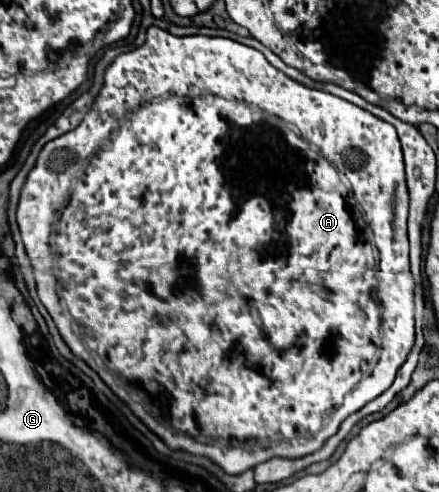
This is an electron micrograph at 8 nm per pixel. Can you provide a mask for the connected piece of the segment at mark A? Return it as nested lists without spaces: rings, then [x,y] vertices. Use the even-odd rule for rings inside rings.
[[[151,25],[151,27],[147,29],[147,39],[145,39],[145,43],[143,43],[141,47],[137,47],[137,49],[133,49],[133,51],[129,51],[129,53],[117,55],[117,57],[113,59],[113,63],[105,69],[103,87],[99,89],[99,93],[97,93],[97,97],[95,97],[91,109],[89,109],[87,115],[83,117],[83,121],[81,121],[75,129],[71,129],[69,133],[65,133],[65,135],[61,135],[61,137],[49,141],[49,143],[39,151],[37,163],[35,163],[35,167],[29,171],[27,181],[25,181],[25,185],[23,185],[23,189],[21,189],[21,195],[19,195],[17,225],[19,225],[19,233],[21,233],[21,239],[23,239],[23,245],[25,245],[25,253],[27,253],[29,261],[31,261],[31,267],[33,267],[35,283],[37,283],[37,295],[39,295],[41,303],[47,307],[49,315],[53,317],[53,321],[55,321],[55,325],[57,325],[57,329],[59,329],[63,341],[65,341],[67,347],[71,349],[71,353],[73,353],[75,357],[83,359],[93,371],[97,371],[99,377],[105,381],[105,385],[107,385],[107,387],[109,387],[109,389],[111,389],[111,391],[113,391],[113,393],[115,393],[115,395],[117,395],[117,397],[119,397],[119,399],[139,417],[139,419],[141,419],[141,423],[153,431],[169,449],[173,449],[173,451],[187,451],[187,453],[193,453],[193,455],[203,455],[203,457],[207,457],[207,459],[215,459],[215,457],[217,457],[215,463],[217,463],[225,473],[235,475],[235,473],[243,473],[243,471],[247,471],[247,469],[253,469],[255,465],[269,461],[269,459],[273,459],[273,457],[297,459],[297,457],[305,457],[305,455],[309,455],[309,453],[315,453],[317,449],[321,449],[321,445],[323,445],[331,435],[337,433],[341,421],[343,421],[347,415],[359,411],[365,403],[373,401],[373,399],[379,397],[383,391],[387,391],[387,389],[391,387],[391,383],[393,383],[393,379],[395,379],[399,367],[405,363],[405,359],[407,359],[407,355],[409,355],[409,351],[411,351],[411,347],[413,347],[413,341],[415,341],[415,329],[413,329],[413,289],[415,289],[415,281],[413,281],[411,271],[409,271],[407,205],[405,205],[405,203],[403,203],[403,205],[397,205],[397,199],[395,199],[395,191],[401,189],[403,185],[405,185],[405,171],[403,171],[401,143],[399,143],[399,137],[397,137],[395,127],[391,127],[389,123],[377,119],[377,117],[371,115],[371,113],[365,113],[363,109],[357,109],[355,105],[347,103],[345,99],[339,99],[339,97],[335,97],[335,95],[331,95],[331,93],[325,93],[325,91],[321,91],[321,89],[305,87],[303,83],[299,83],[299,81],[287,77],[285,73],[281,73],[279,69],[275,69],[273,65],[269,65],[267,59],[263,57],[263,53],[259,53],[259,51],[247,47],[247,45],[241,45],[241,43],[237,43],[237,41],[223,39],[223,37],[205,37],[205,35],[175,37],[175,35],[171,35],[171,33],[163,31],[163,29],[159,29],[157,25]],[[67,191],[69,191],[69,201],[67,201],[65,207],[61,207],[61,211],[55,215],[55,209],[65,201]],[[49,239],[51,239],[51,271],[49,271]],[[73,321],[75,321],[77,325],[83,327],[83,339],[81,339],[83,343],[79,343],[79,333],[73,329]],[[125,384],[129,385],[136,394],[138,394],[139,390],[144,391],[145,389],[145,391],[153,397],[153,401],[159,403],[161,409],[167,411],[169,423],[166,424],[160,418],[157,418],[157,415],[152,415],[149,409],[145,409],[145,403],[147,403],[147,401],[139,401],[137,395],[135,395],[135,399],[125,399]],[[203,437],[205,437],[205,441],[209,441],[209,443],[217,443],[221,449],[203,449],[203,443],[195,441],[195,439],[203,439]]]

